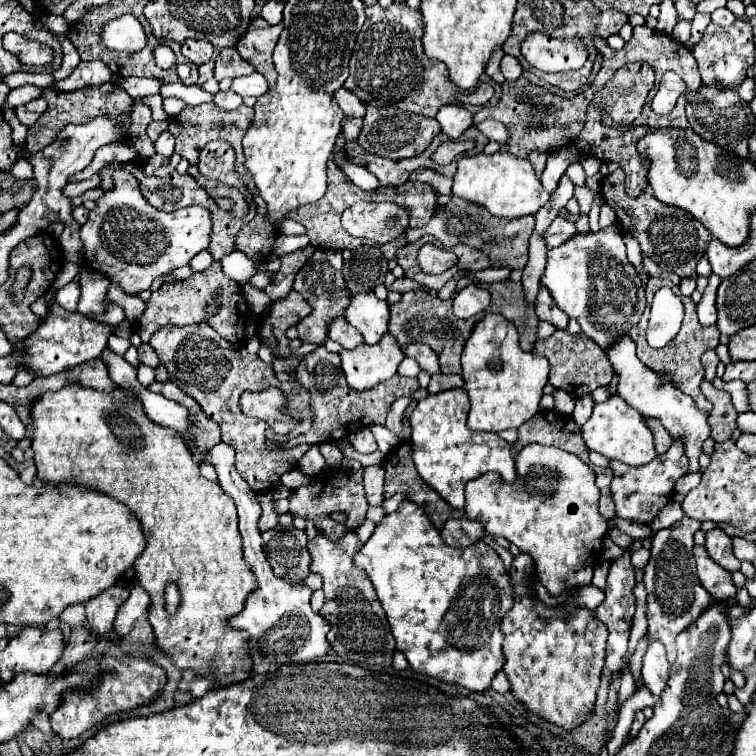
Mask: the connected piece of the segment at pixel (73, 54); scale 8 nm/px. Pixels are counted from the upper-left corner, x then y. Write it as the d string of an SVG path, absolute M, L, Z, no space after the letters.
M56 34L58 41L63 50L62 68L54 72L54 78L56 80L64 80L66 76L70 76L74 72L74 68L80 64L80 56L78 56L78 50L64 35Z

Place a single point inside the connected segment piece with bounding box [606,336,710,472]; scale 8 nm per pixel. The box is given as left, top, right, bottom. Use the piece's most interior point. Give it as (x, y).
(639, 386)

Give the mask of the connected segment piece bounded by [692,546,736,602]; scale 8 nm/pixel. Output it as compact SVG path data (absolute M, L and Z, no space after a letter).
M694 546L692 550L696 558L696 574L714 602L728 602L736 598L736 586L732 584L732 576L718 566L706 552L704 546Z

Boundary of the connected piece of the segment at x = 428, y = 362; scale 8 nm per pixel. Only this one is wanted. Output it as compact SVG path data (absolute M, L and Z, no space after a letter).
M408 344L402 346L404 354L414 358L422 370L426 370L428 374L438 374L440 372L440 364L438 364L438 356L434 354L434 350L426 344Z

